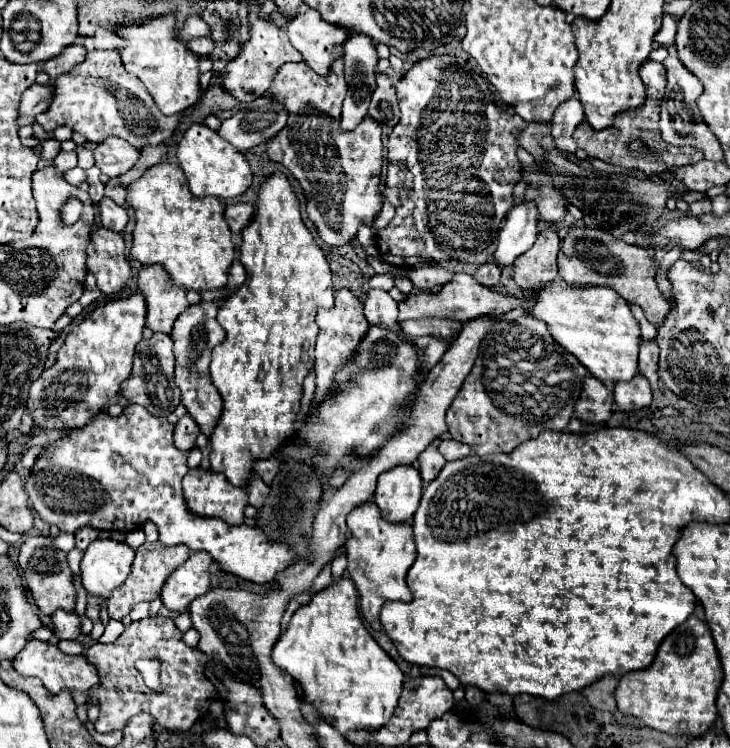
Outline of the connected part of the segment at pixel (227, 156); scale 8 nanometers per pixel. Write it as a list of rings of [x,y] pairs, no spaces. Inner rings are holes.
[[[193,123],[183,133],[177,143],[177,159],[195,197],[213,195],[219,199],[233,199],[251,185],[251,169],[243,153],[239,153],[233,145],[227,145],[227,141],[217,137],[217,133],[205,123]]]

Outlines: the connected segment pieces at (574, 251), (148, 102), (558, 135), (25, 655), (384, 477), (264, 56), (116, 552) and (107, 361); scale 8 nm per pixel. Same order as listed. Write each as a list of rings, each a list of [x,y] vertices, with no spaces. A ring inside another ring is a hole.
[[[573,225],[561,243],[557,263],[559,263],[559,275],[565,283],[575,287],[607,285],[615,289],[621,297],[625,297],[627,303],[639,305],[645,311],[645,317],[655,325],[661,325],[663,317],[671,311],[671,299],[663,297],[655,285],[659,263],[655,259],[655,253],[647,247],[629,245],[601,229]]]
[[[87,51],[85,59],[67,73],[59,75],[53,85],[53,109],[49,107],[47,113],[35,117],[47,133],[59,125],[67,125],[91,143],[101,143],[103,139],[117,135],[129,141],[135,149],[143,149],[147,143],[159,145],[167,141],[181,121],[181,115],[161,115],[145,85],[125,71],[117,51]]]
[[[575,95],[569,97],[567,101],[563,101],[555,109],[553,119],[551,119],[551,135],[555,139],[557,149],[571,151],[571,153],[577,151],[577,145],[571,139],[571,133],[581,121],[585,121],[585,113],[583,113],[583,105],[579,103],[579,99]]]
[[[39,639],[27,641],[27,645],[13,659],[13,667],[23,677],[39,677],[51,693],[59,693],[61,689],[87,691],[99,683],[99,675],[97,675],[95,667],[91,663],[87,663],[87,659],[83,655],[65,655],[53,643],[39,641]]]
[[[399,465],[379,475],[375,503],[383,519],[399,523],[413,517],[419,507],[423,479],[413,465]]]
[[[245,1],[247,9],[249,9],[249,41],[243,43],[241,47],[241,55],[235,57],[227,67],[225,67],[225,77],[221,81],[221,85],[235,95],[241,103],[249,103],[255,97],[261,97],[263,93],[269,91],[269,81],[271,77],[277,73],[277,69],[287,63],[287,61],[301,61],[299,51],[287,41],[287,37],[283,37],[281,29],[269,19],[269,17],[261,17],[261,5],[257,1]]]
[[[95,539],[81,559],[83,587],[91,595],[109,597],[111,591],[127,579],[133,559],[135,551],[127,543]]]
[[[135,293],[131,297],[109,301],[101,307],[97,307],[87,319],[83,319],[81,323],[75,323],[71,327],[71,331],[65,337],[65,343],[57,351],[57,359],[55,359],[53,367],[45,369],[41,373],[41,377],[37,381],[33,381],[33,385],[31,385],[27,409],[29,409],[29,415],[35,423],[35,427],[39,427],[39,429],[59,429],[59,431],[69,431],[73,427],[81,427],[83,421],[87,423],[99,409],[103,409],[107,405],[109,399],[113,399],[121,391],[121,383],[131,375],[135,345],[143,339],[145,313],[147,313],[147,307],[145,307],[143,295]],[[75,403],[87,405],[85,407],[87,409],[85,417],[81,415],[81,411],[71,409],[71,407],[75,407]]]

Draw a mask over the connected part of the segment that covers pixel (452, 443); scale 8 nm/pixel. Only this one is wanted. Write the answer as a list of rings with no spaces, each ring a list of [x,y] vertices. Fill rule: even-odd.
[[[445,439],[445,441],[441,441],[441,445],[439,445],[439,453],[441,453],[447,461],[455,461],[455,459],[459,459],[459,457],[465,457],[465,455],[469,455],[471,451],[473,451],[471,445],[459,443],[459,441],[455,441],[455,439]]]

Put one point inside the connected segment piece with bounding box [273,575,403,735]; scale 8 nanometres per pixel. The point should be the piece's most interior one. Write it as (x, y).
(337, 665)

